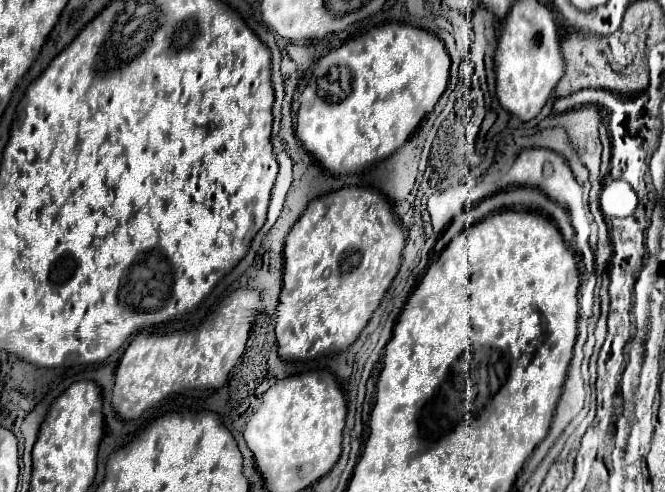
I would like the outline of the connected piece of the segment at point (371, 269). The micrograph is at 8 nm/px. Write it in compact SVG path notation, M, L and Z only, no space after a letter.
M342 187L308 203L304 215L294 223L284 245L284 285L276 307L278 355L286 361L312 359L322 351L344 351L360 335L372 313L386 295L400 269L404 231L394 221L390 205L376 189Z

